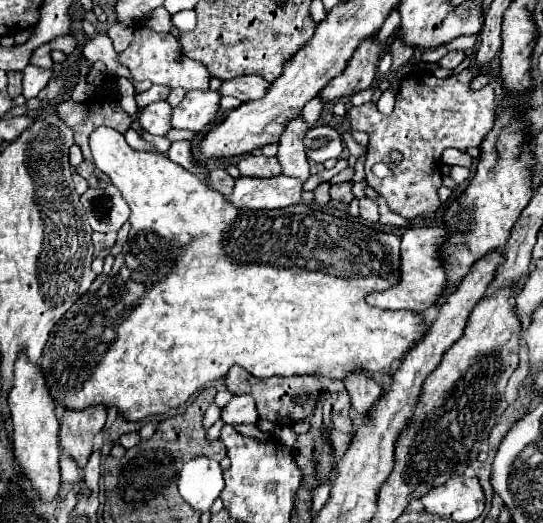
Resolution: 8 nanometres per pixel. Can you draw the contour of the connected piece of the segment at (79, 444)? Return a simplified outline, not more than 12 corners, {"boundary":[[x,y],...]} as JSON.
{"boundary":[[103,405],[63,411],[59,441],[81,469],[103,429]]}

